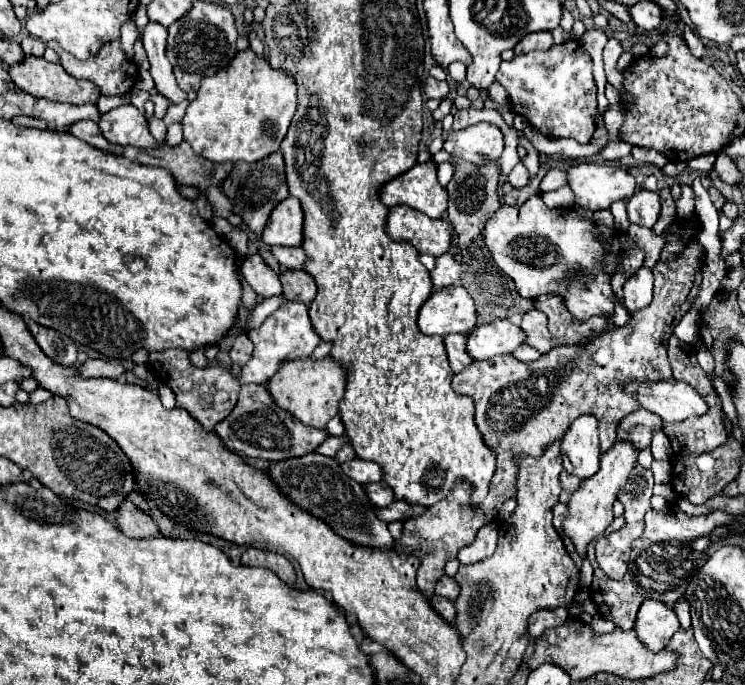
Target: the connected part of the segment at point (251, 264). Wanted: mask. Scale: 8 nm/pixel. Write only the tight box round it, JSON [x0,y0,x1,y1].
[240,253,282,297]

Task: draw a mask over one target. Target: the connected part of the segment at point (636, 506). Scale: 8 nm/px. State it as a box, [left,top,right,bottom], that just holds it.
[618,465,652,539]

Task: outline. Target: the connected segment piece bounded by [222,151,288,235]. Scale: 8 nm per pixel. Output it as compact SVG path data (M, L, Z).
M276 151L274 155L268 155L258 163L234 163L232 173L222 183L222 193L234 203L234 213L238 213L256 235L260 235L270 211L288 197L282 153Z

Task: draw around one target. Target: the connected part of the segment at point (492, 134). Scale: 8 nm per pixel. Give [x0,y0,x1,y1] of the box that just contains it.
[444,123,504,165]

